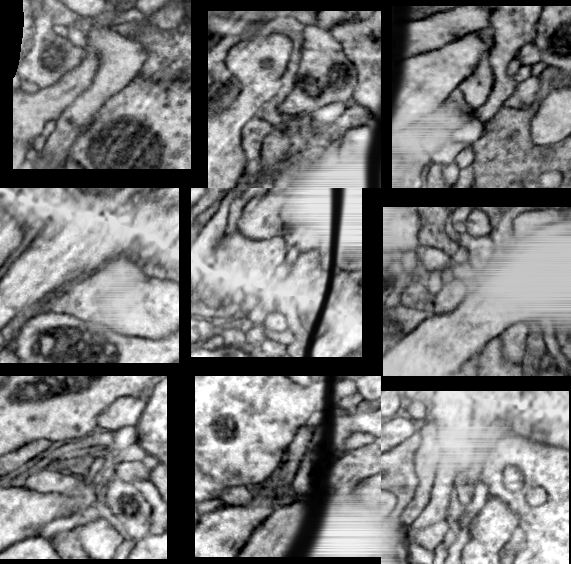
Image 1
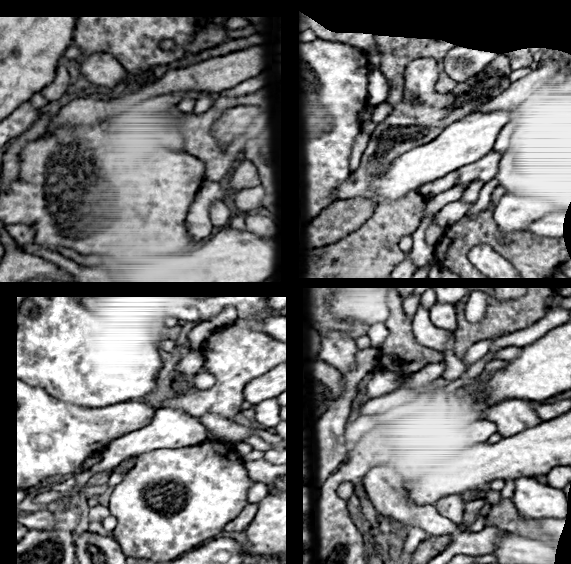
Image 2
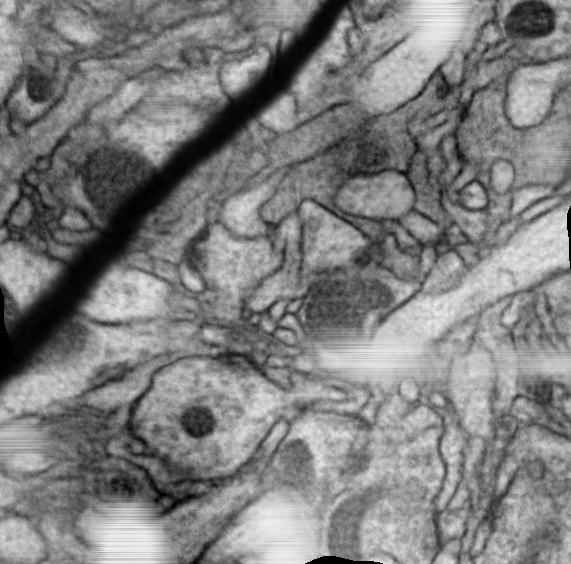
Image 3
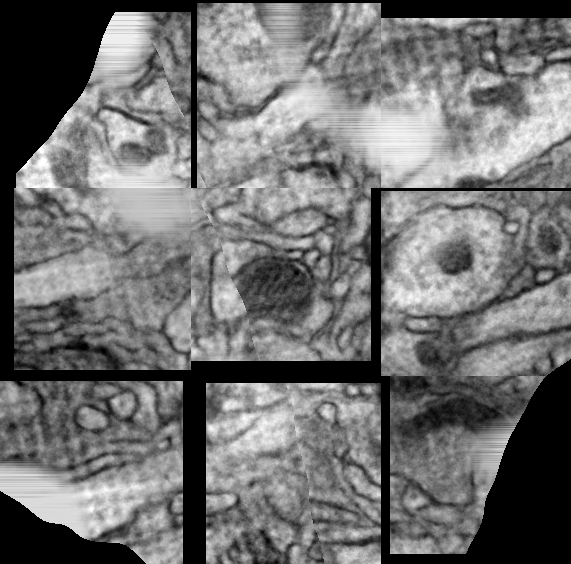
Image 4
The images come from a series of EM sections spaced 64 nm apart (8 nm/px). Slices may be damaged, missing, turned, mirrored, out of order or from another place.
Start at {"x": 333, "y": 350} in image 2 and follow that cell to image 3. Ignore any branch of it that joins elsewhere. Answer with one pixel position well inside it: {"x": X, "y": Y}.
{"x": 402, "y": 266}

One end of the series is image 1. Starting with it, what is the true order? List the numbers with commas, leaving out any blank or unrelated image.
1, 3, 4, 2

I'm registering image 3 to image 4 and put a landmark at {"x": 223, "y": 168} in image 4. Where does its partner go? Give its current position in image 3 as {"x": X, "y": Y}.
{"x": 241, "y": 165}

